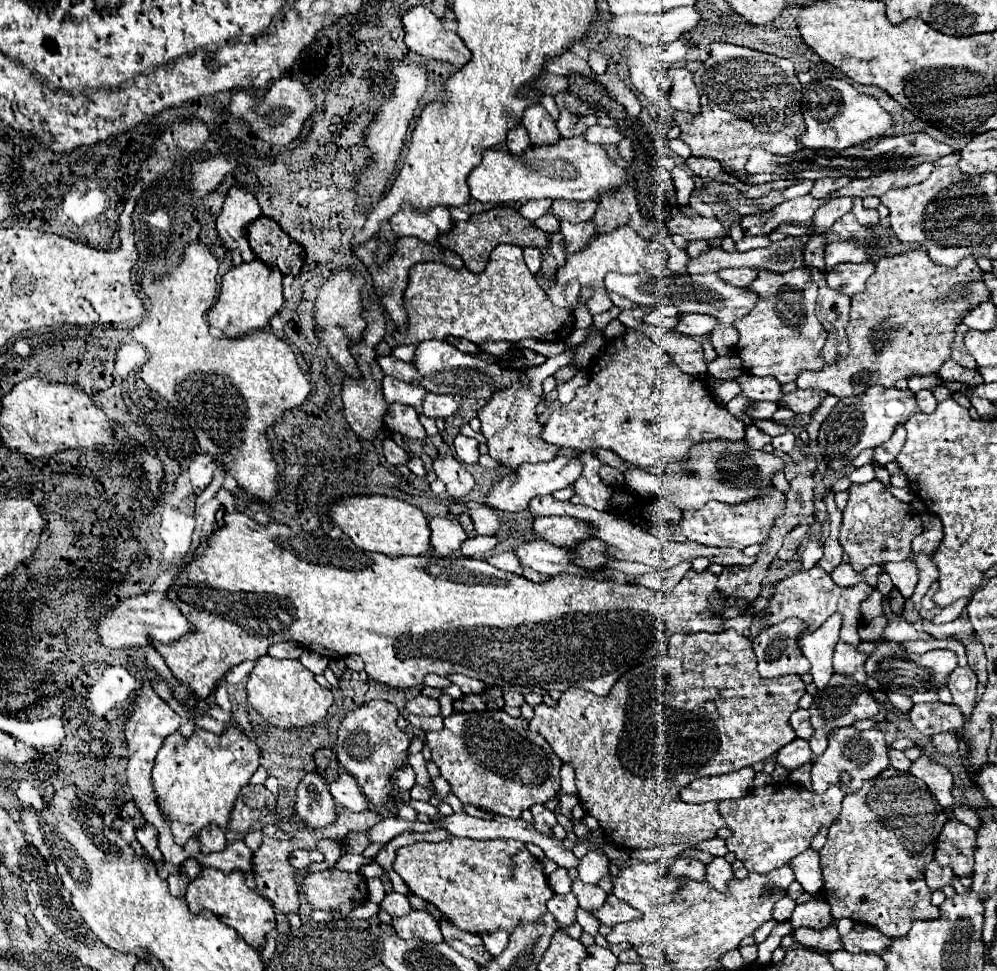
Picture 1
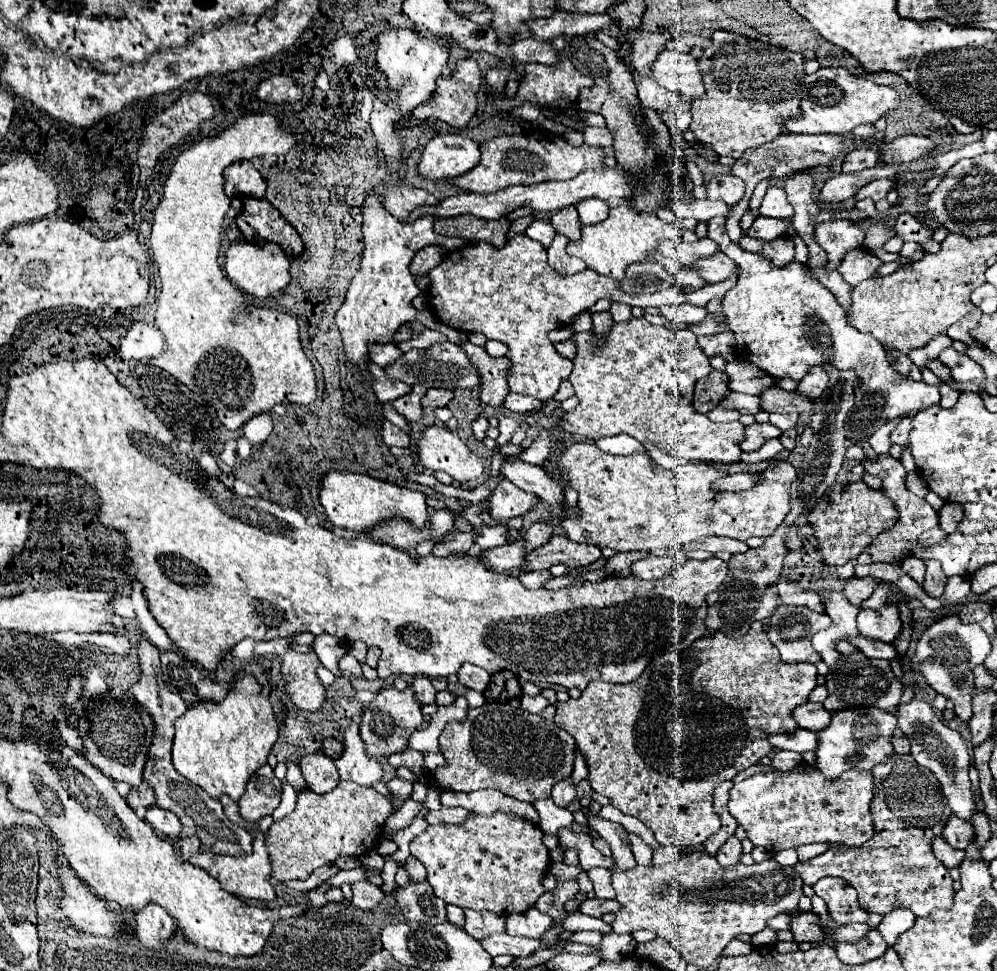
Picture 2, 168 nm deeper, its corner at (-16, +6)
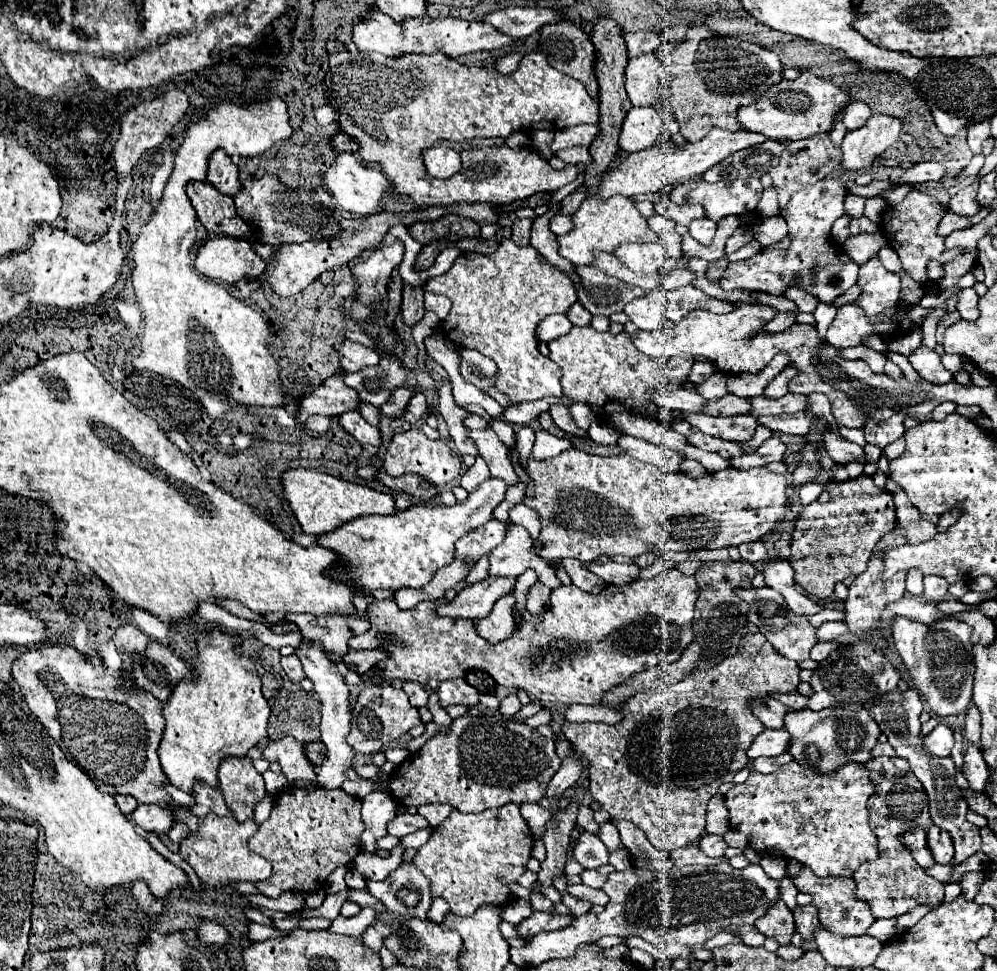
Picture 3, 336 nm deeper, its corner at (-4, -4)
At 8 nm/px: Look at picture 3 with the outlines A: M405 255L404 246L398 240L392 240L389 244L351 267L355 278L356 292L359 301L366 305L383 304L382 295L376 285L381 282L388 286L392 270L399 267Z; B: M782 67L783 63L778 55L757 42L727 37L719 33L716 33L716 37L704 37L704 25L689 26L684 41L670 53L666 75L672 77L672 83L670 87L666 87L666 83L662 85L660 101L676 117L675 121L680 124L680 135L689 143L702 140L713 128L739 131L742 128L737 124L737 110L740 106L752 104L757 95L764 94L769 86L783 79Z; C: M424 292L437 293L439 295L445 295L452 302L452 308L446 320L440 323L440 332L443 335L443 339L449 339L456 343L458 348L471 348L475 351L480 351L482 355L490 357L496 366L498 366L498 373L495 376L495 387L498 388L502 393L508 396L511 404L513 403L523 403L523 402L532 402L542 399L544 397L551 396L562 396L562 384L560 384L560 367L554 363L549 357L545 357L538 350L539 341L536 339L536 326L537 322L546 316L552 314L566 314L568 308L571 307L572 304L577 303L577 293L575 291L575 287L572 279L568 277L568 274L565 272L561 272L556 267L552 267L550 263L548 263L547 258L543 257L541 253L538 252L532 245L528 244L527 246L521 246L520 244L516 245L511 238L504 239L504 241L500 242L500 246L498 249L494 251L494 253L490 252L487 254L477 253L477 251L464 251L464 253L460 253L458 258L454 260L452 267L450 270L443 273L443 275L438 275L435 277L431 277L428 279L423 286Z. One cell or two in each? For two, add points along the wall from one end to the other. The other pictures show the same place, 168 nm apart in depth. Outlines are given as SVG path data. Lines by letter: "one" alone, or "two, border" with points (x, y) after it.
A: one
B: one
C: one

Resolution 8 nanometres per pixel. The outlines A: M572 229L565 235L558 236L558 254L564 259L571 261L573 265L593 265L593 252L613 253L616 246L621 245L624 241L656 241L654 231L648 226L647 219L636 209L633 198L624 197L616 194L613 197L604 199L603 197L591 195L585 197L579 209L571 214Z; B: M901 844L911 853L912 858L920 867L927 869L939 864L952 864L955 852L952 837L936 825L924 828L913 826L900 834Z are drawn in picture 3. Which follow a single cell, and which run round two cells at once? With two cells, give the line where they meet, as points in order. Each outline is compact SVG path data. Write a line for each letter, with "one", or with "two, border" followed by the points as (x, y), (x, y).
A: one
B: two, border (927, 828), (924, 839), (928, 851), (935, 862)

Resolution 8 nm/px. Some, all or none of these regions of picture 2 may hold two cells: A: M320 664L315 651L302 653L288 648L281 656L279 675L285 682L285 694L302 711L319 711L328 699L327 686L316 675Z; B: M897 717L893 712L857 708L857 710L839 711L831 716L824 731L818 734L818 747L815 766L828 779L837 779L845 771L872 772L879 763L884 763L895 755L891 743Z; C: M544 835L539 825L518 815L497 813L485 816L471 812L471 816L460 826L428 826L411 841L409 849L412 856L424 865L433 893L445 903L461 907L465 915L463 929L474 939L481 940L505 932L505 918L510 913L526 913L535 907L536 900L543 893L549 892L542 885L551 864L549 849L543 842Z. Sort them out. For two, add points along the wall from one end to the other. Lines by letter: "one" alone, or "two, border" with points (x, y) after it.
A: one
B: one
C: two, border (462, 909), (467, 907), (474, 910), (485, 910), (500, 914), (504, 918)

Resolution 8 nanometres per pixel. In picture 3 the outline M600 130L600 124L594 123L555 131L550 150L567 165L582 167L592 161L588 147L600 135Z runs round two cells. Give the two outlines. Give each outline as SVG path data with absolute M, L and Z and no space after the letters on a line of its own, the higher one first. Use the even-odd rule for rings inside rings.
M594 123L591 125L576 125L574 127L562 129L561 131L555 131L554 140L550 145L550 150L555 154L566 148L577 146L590 147L594 140L596 140L596 137L600 135L600 130L600 124Z
M577 146L572 148L562 149L555 153L558 159L561 159L567 165L582 167L584 164L589 164L592 157L589 149L586 146Z

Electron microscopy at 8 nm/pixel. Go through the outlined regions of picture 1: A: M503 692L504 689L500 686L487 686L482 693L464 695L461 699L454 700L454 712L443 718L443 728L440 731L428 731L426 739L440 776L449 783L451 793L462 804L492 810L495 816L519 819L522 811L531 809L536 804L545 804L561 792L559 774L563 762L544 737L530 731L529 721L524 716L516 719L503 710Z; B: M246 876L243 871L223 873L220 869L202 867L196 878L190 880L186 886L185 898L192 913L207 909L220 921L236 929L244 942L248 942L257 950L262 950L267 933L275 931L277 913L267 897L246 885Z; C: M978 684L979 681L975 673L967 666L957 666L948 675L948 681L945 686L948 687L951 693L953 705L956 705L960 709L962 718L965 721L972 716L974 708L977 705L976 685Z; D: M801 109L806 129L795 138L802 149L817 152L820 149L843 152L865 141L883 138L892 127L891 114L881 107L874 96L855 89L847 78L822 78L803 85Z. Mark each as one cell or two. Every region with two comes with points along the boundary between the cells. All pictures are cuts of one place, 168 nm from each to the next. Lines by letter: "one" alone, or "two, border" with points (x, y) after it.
A: two, border (502, 710), (478, 710), (454, 712)
B: one
C: one
D: one

